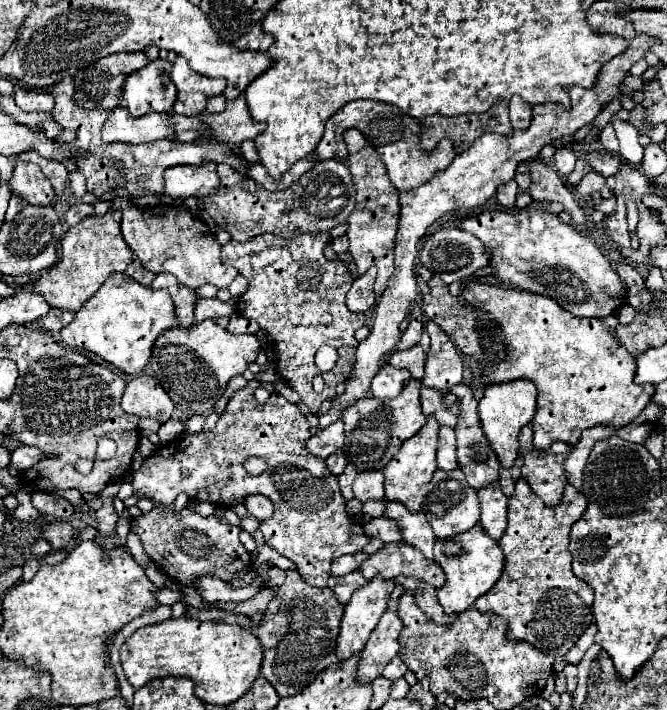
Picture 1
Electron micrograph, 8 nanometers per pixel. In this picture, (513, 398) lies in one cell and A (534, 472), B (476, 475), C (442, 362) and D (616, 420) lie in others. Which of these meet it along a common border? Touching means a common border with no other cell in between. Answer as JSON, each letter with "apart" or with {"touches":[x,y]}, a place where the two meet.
{"A":{"touches":[518,439]},"B":{"touches":[485,434]},"C":"apart","D":{"touches":[525,379]}}

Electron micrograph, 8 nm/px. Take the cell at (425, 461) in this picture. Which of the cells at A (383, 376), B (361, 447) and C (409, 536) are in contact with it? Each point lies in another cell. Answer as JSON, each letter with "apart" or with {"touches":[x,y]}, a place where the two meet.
{"A":"apart","B":{"touches":[403,442]},"C":{"touches":[403,505]}}

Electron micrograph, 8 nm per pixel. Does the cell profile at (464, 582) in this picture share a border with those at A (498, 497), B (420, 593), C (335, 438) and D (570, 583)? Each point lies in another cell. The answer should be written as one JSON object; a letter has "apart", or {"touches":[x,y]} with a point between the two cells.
{"A":{"touches":[487,532]},"B":{"touches":[441,605]},"C":"apart","D":{"touches":[501,573]}}

